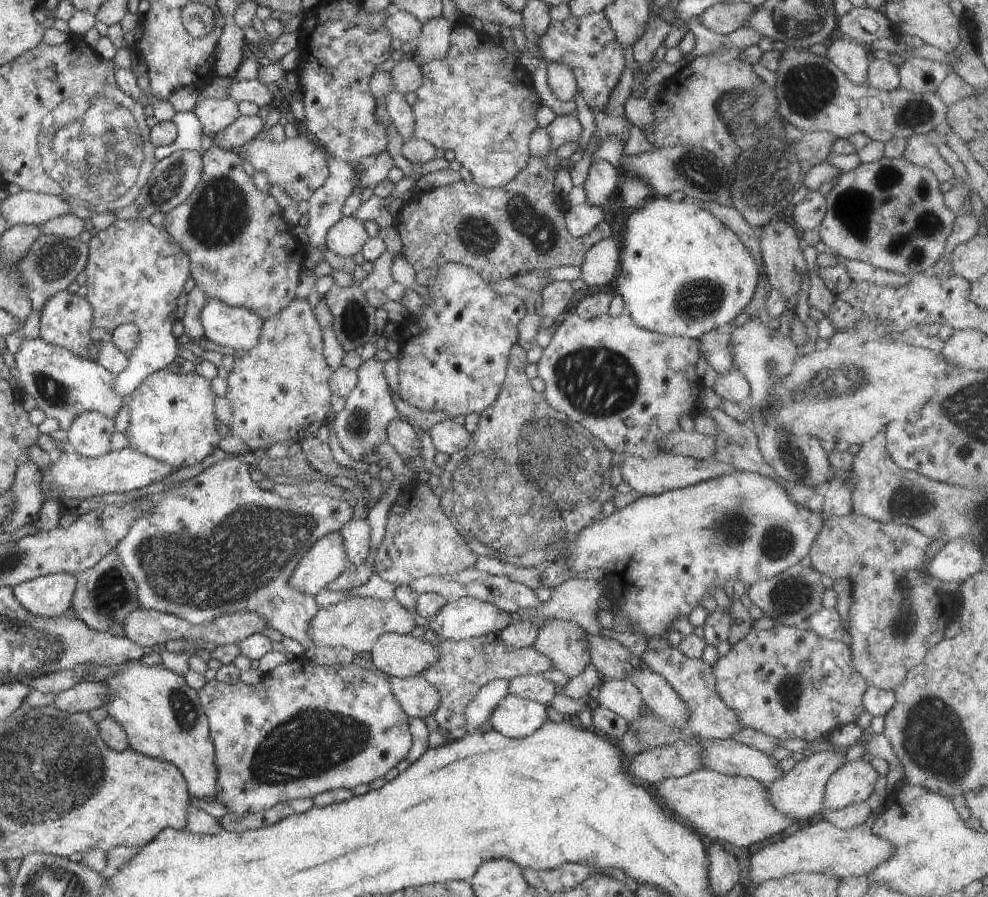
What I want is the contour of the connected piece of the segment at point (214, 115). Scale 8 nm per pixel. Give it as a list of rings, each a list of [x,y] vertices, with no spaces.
[[[230,97],[227,98],[196,98],[193,112],[200,120],[201,128],[209,136],[223,132],[232,122],[236,122],[240,112]]]

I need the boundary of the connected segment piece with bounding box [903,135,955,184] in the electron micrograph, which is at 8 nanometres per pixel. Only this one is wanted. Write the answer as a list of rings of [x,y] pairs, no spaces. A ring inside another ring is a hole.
[[[913,135],[907,141],[903,157],[910,164],[930,170],[940,184],[955,179],[952,166],[942,158],[932,140],[926,135]]]

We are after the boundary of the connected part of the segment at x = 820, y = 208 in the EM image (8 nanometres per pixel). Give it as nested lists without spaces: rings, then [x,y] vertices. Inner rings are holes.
[[[810,191],[806,198],[794,206],[792,219],[794,230],[802,234],[808,230],[817,230],[826,213],[826,197],[818,191]]]

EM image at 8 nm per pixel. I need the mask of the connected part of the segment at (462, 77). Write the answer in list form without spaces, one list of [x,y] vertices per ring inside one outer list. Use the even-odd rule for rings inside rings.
[[[453,26],[453,32],[450,36],[450,49],[446,57],[438,58],[438,60],[430,60],[420,62],[420,74],[422,74],[422,86],[416,88],[417,101],[412,106],[414,112],[414,139],[425,140],[434,146],[434,148],[442,148],[442,150],[451,150],[456,156],[455,161],[459,162],[473,176],[473,182],[485,188],[499,188],[505,186],[512,178],[518,175],[518,172],[526,167],[530,158],[528,150],[528,140],[530,140],[531,131],[537,126],[535,113],[542,106],[543,102],[536,93],[532,84],[532,75],[519,62],[519,58],[514,54],[507,52],[500,43],[494,43],[486,32],[476,32],[470,26]]]

